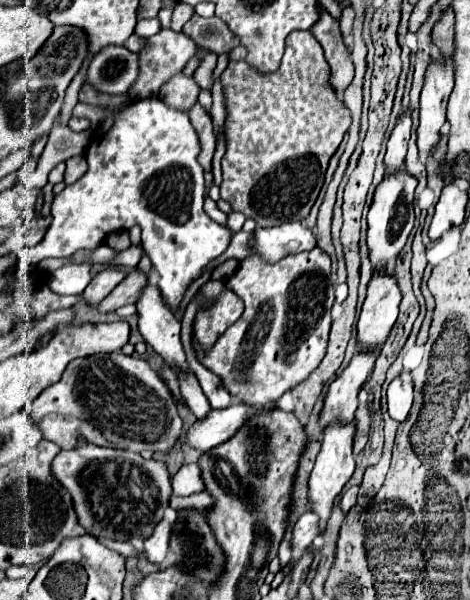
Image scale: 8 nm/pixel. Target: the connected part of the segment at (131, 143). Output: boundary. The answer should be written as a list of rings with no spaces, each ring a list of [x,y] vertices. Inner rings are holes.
[[[160,97],[138,99],[126,105],[122,111],[110,115],[90,137],[90,145],[86,149],[88,171],[74,185],[66,185],[66,189],[58,197],[54,197],[52,225],[48,227],[40,245],[24,251],[24,253],[38,253],[38,257],[68,259],[68,263],[64,263],[60,269],[52,273],[52,281],[48,287],[58,295],[80,295],[90,283],[92,275],[88,261],[84,263],[72,261],[74,253],[78,253],[80,249],[94,251],[96,247],[102,245],[108,233],[140,225],[144,249],[152,251],[152,265],[160,275],[158,289],[162,293],[162,299],[176,313],[192,281],[196,281],[202,275],[204,267],[212,259],[220,257],[226,251],[232,239],[232,231],[212,221],[202,207],[204,171],[202,165],[198,163],[198,153],[200,153],[200,141],[188,119],[188,113],[168,107]]]

